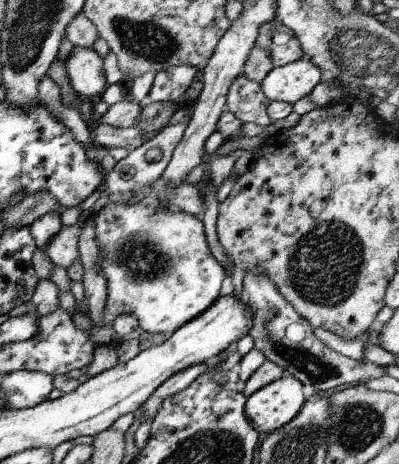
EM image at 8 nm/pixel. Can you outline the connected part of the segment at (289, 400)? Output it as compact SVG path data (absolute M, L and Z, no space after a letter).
M292 375L282 376L247 397L247 420L260 435L276 431L298 415L306 401L302 385L303 383Z

